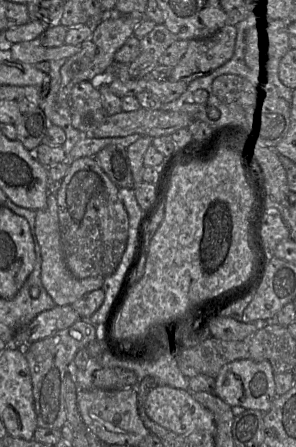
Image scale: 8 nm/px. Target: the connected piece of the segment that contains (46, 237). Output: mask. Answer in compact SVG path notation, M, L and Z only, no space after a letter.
M49 193L46 207L36 211L35 233L41 252L41 282L56 305L71 305L85 294L102 287L104 277L94 276L77 279L70 273L66 266L61 244L56 194Z

